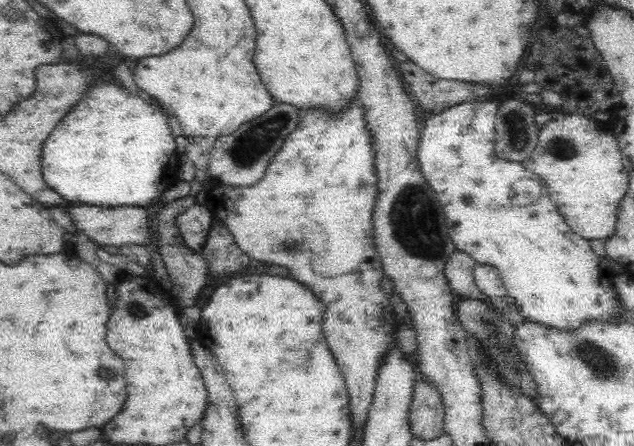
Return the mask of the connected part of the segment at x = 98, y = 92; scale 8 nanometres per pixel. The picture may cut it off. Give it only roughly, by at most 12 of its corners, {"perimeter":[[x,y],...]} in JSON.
{"perimeter":[[98,84],[44,142],[70,202],[155,206],[178,158],[158,106]]}

